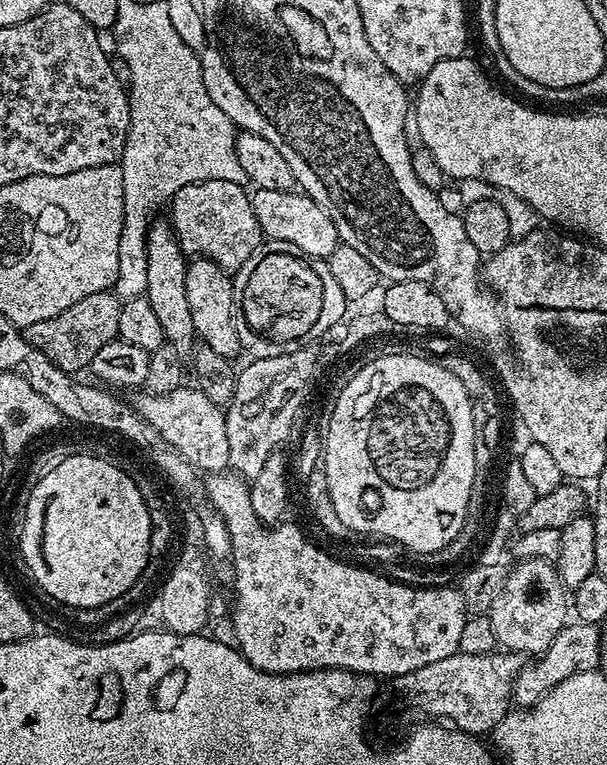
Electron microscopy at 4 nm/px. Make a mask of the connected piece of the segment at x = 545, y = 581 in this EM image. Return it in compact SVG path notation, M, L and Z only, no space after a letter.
M520 560L517 565L517 568L507 569L508 577L502 586L502 594L498 594L498 599L486 615L494 626L496 643L501 649L521 654L539 654L545 652L550 642L554 642L556 635L564 629L570 616L570 592L556 573L555 563L546 560Z

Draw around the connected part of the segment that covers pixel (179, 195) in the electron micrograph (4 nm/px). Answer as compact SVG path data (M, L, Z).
M207 180L182 186L172 195L170 223L185 257L213 260L229 274L235 274L255 254L262 243L262 233L258 218L254 218L251 195L244 191L243 184Z

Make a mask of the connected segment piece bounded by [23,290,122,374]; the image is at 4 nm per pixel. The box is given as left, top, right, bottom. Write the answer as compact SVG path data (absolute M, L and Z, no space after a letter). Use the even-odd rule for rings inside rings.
M112 290L90 294L90 298L74 302L74 306L62 310L62 314L54 314L54 318L34 322L29 328L23 329L24 337L30 346L42 350L42 354L46 354L46 358L50 358L50 362L54 362L54 366L63 372L80 374L83 368L85 371L91 365L94 354L98 354L106 342L117 339L121 303L120 297Z

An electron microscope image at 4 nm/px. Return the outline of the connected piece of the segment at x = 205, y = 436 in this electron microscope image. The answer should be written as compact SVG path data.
M181 386L160 395L143 395L134 400L134 407L140 417L150 422L150 426L154 426L154 430L158 430L162 438L166 438L166 442L178 450L178 454L185 456L193 468L204 474L222 472L228 468L230 442L226 439L223 407L215 405L196 386Z

